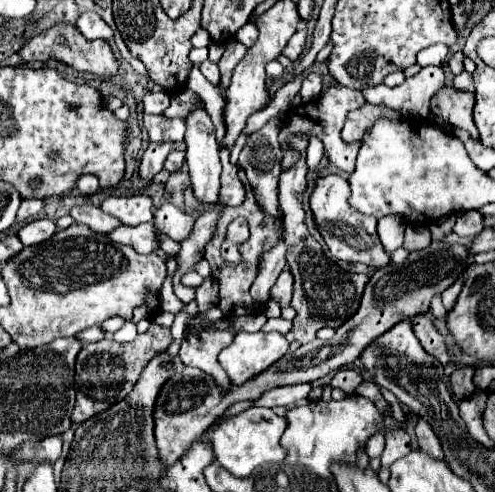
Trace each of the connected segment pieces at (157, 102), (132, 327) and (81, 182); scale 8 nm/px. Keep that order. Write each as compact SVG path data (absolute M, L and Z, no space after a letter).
M148 92L142 102L144 102L144 114L164 114L164 110L170 104L170 94Z
M126 322L118 332L112 334L112 338L116 342L132 342L136 336L138 336L138 332L136 332L136 324L134 322Z
M84 174L78 178L76 182L76 188L80 190L82 196L90 196L90 194L96 194L100 190L100 184L98 184L98 178L92 176L92 174Z

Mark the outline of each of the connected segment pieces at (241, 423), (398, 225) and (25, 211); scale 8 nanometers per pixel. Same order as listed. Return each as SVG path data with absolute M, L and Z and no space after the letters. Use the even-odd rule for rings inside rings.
M252 406L250 410L240 412L226 422L214 424L204 432L202 438L208 438L214 446L214 454L220 466L224 466L234 476L250 476L260 464L280 464L286 458L286 448L280 446L280 436L286 430L286 418L278 416L270 408Z
M382 216L378 220L378 236L384 242L384 248L394 252L404 240L404 220L398 216Z
M22 200L20 210L18 210L18 216L16 216L16 224L14 224L14 226L18 226L20 222L26 222L28 218L36 216L42 208L44 208L44 202L42 202L42 200Z

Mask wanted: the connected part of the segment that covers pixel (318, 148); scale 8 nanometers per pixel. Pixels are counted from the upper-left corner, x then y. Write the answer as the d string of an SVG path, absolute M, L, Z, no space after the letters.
M310 138L308 150L306 150L306 166L308 166L308 170L316 170L320 166L320 162L322 162L322 156L324 156L322 142L318 138Z

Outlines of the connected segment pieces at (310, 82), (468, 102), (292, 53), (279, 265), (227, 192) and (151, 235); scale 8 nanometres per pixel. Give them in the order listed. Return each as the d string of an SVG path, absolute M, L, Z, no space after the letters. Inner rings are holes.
M310 74L310 76L302 82L302 88L300 88L302 102L314 102L314 100L318 100L320 92L322 92L320 74Z
M450 86L442 88L430 102L432 114L440 116L444 122L466 130L474 142L478 142L478 130L472 120L472 108L474 108L474 94L472 92L460 92Z
M300 22L298 32L296 32L296 34L290 38L290 42L286 44L284 54L286 54L292 62L298 62L300 56L302 56L302 52L304 52L304 48L306 48L306 24Z
M280 240L270 252L262 254L260 272L250 288L250 294L254 294L254 300L258 304L266 304L270 300L270 290L278 280L278 274L286 268L286 244Z
M220 150L222 160L222 188L220 202L226 206L240 206L246 200L246 188L238 178L238 167L230 162L230 150Z
M154 222L138 224L138 226L120 226L114 232L110 232L110 238L120 244L132 246L140 254L150 254L160 248L158 240L158 230Z

